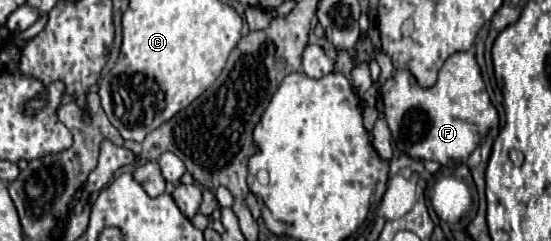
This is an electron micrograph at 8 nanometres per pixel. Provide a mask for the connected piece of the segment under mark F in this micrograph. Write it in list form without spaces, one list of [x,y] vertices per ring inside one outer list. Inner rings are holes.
[[[470,52],[452,54],[440,68],[438,82],[432,88],[420,88],[408,70],[398,70],[396,76],[392,76],[384,82],[382,98],[384,98],[384,112],[386,112],[388,128],[392,132],[392,138],[396,142],[398,150],[406,152],[412,158],[436,160],[442,166],[456,166],[458,162],[460,164],[466,162],[466,158],[474,152],[474,148],[480,144],[480,140],[488,134],[488,130],[492,126],[498,126],[498,112],[490,102],[478,62],[476,62],[474,54],[470,54]]]

